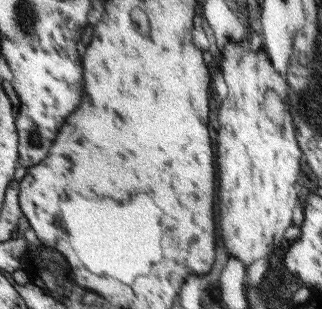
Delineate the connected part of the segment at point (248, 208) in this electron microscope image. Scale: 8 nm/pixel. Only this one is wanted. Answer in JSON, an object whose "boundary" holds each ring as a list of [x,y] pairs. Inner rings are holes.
{"boundary":[[[230,41],[223,49],[221,53],[215,53],[213,55],[220,55],[221,61],[223,63],[220,64],[221,73],[223,74],[223,79],[228,87],[227,97],[225,99],[221,99],[222,104],[219,108],[219,125],[221,125],[221,131],[217,131],[217,163],[219,163],[219,181],[221,181],[221,197],[219,197],[219,229],[221,229],[221,239],[225,241],[225,247],[227,247],[227,251],[235,257],[235,259],[239,259],[239,261],[243,261],[243,263],[251,263],[251,261],[259,261],[259,259],[265,259],[277,245],[279,245],[279,241],[283,240],[285,237],[285,232],[287,228],[293,223],[293,209],[297,207],[297,189],[295,189],[295,183],[297,183],[297,177],[299,177],[299,173],[301,173],[301,169],[299,169],[299,161],[301,161],[301,155],[303,155],[303,150],[300,148],[299,139],[296,137],[296,126],[294,125],[294,121],[290,112],[290,99],[288,98],[288,83],[285,83],[285,79],[281,77],[281,74],[273,67],[269,56],[265,49],[260,49],[257,51],[247,49],[247,53],[241,50],[243,47],[239,44],[239,42]],[[267,91],[275,91],[277,93],[277,97],[281,97],[283,103],[285,103],[285,114],[284,117],[281,117],[281,125],[277,123],[273,123],[271,117],[267,116],[267,112],[263,106],[263,99],[265,99],[265,93]]]}

